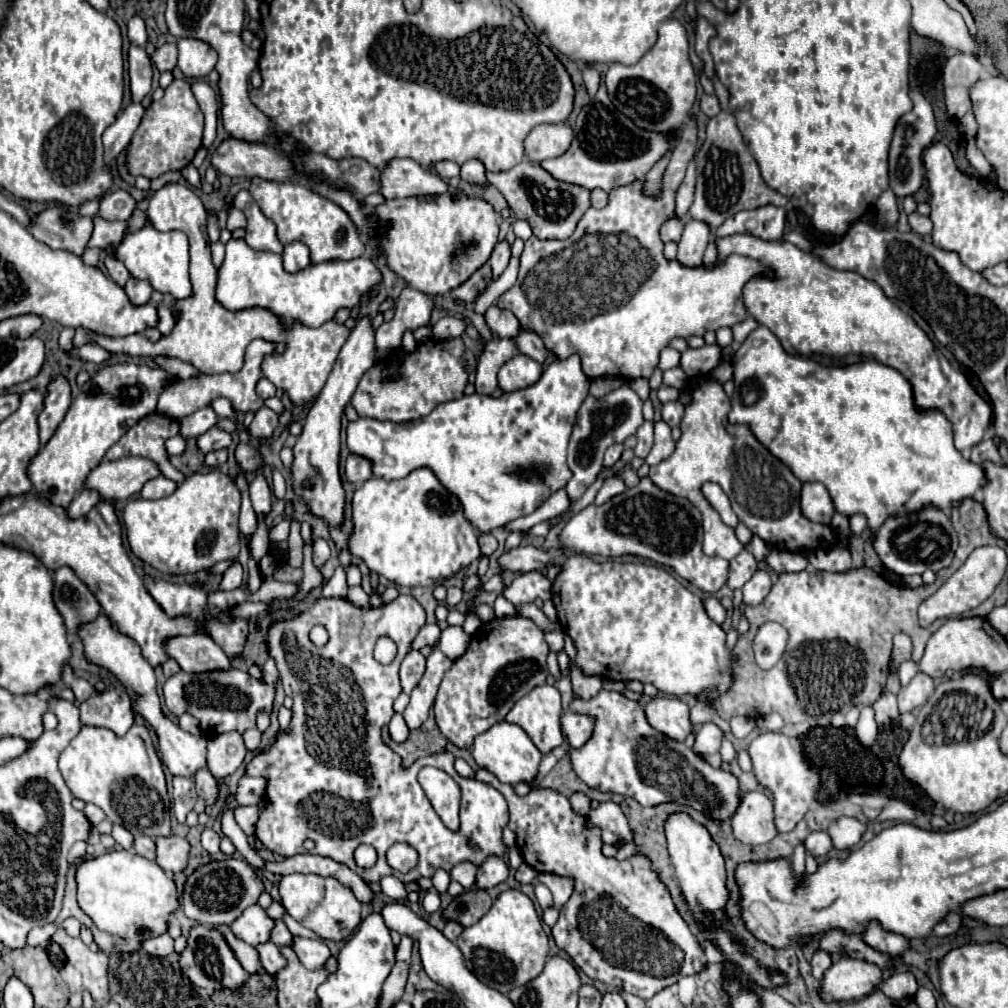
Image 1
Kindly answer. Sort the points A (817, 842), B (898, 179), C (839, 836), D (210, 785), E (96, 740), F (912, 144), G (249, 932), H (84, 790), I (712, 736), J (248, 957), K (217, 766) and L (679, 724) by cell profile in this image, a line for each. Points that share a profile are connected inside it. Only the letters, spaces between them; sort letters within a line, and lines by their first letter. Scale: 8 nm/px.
A
B F
C
D
E H
G
I
J
K
L

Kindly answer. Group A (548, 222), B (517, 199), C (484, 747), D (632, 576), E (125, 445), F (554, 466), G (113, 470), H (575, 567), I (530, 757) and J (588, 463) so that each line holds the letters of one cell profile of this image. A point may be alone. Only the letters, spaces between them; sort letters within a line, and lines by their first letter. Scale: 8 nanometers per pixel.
A B
C I
D H
E
F
G
J

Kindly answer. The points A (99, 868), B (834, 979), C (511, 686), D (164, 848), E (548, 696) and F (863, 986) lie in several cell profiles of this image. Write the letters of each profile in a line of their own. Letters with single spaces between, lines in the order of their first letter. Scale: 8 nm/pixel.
A
B F
C
D
E

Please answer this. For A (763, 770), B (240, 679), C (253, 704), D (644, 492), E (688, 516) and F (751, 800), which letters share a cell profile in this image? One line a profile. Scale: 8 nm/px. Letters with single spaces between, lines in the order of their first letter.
A
B C
D E
F

